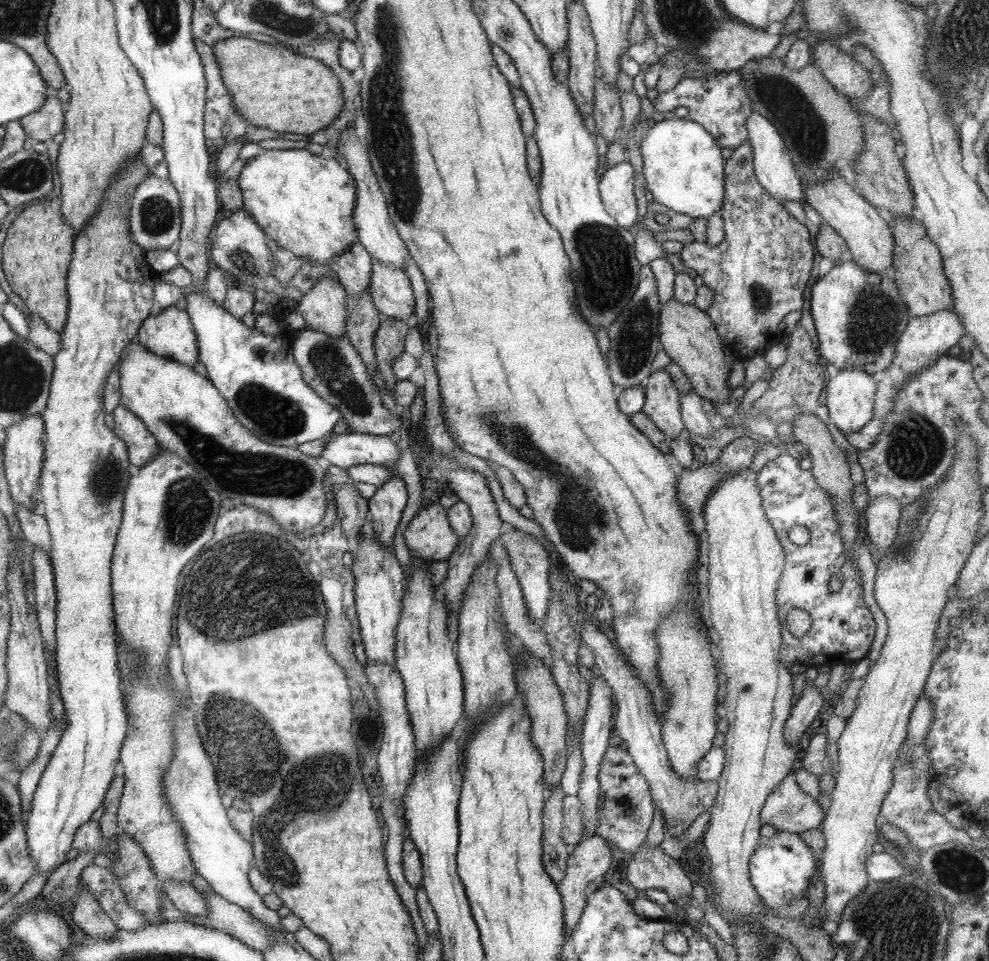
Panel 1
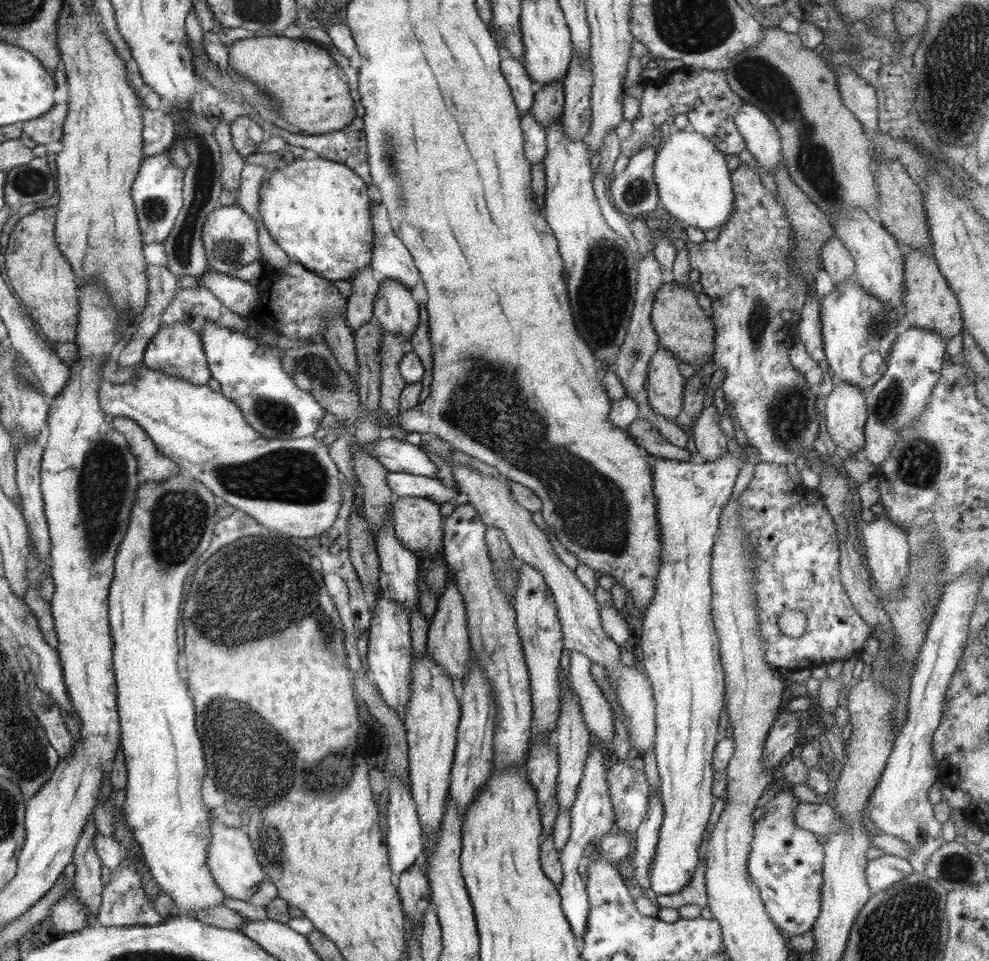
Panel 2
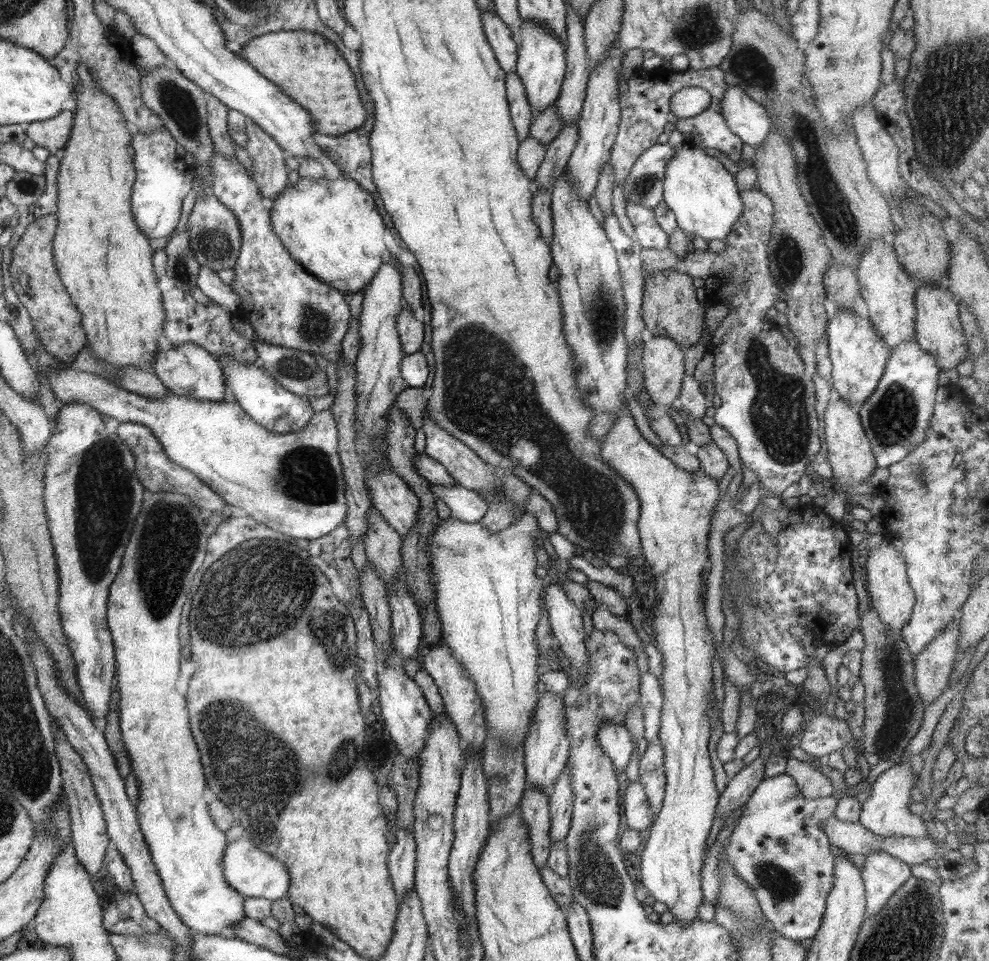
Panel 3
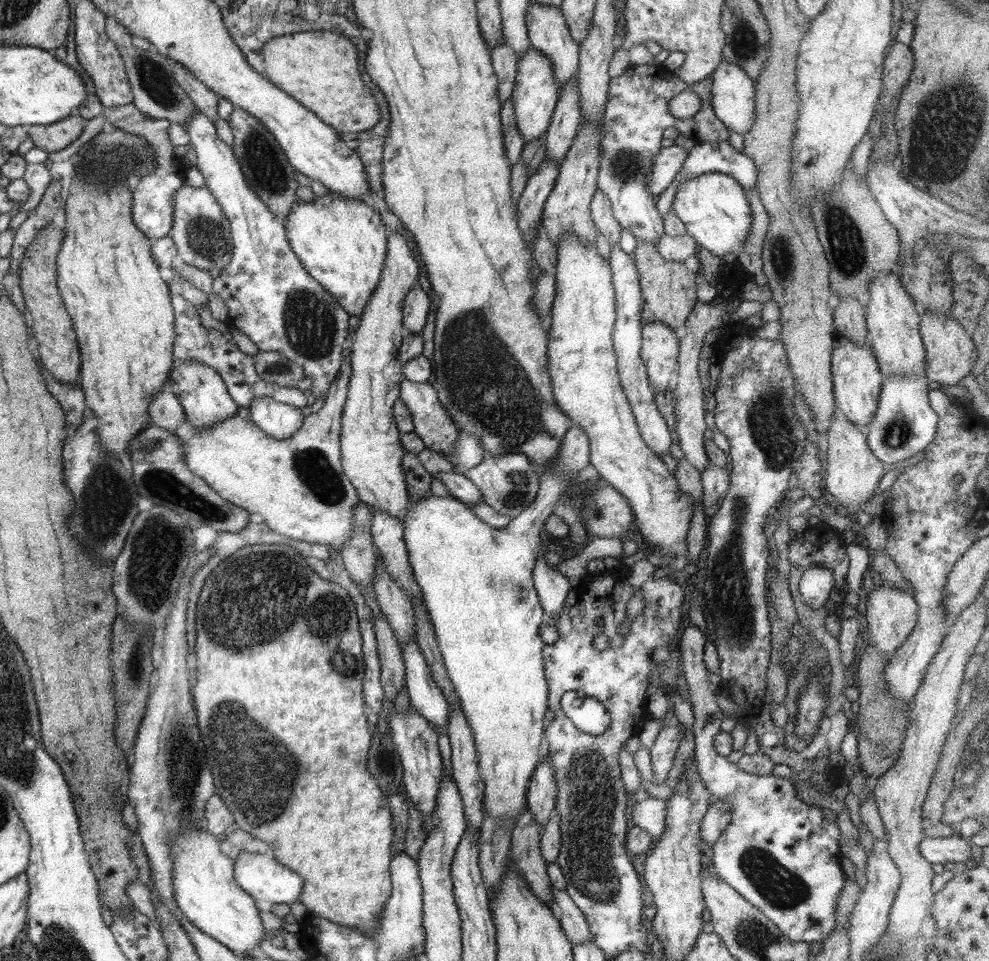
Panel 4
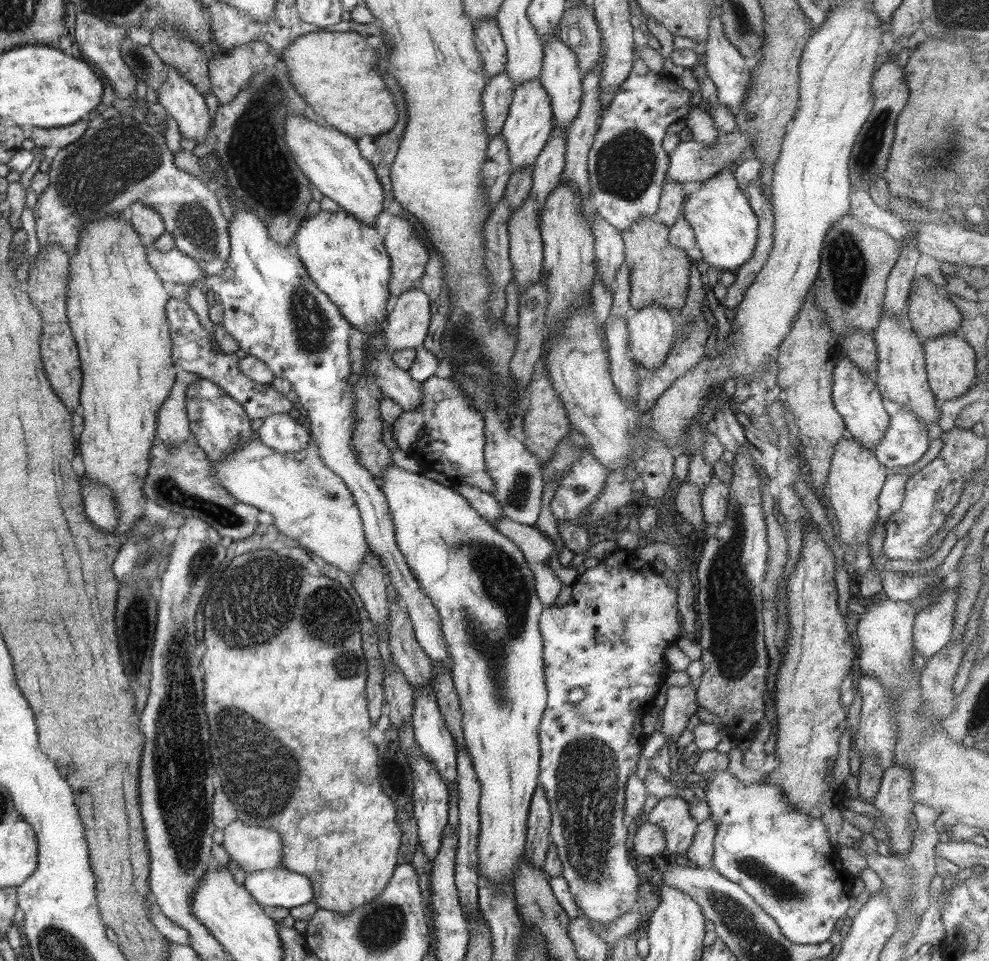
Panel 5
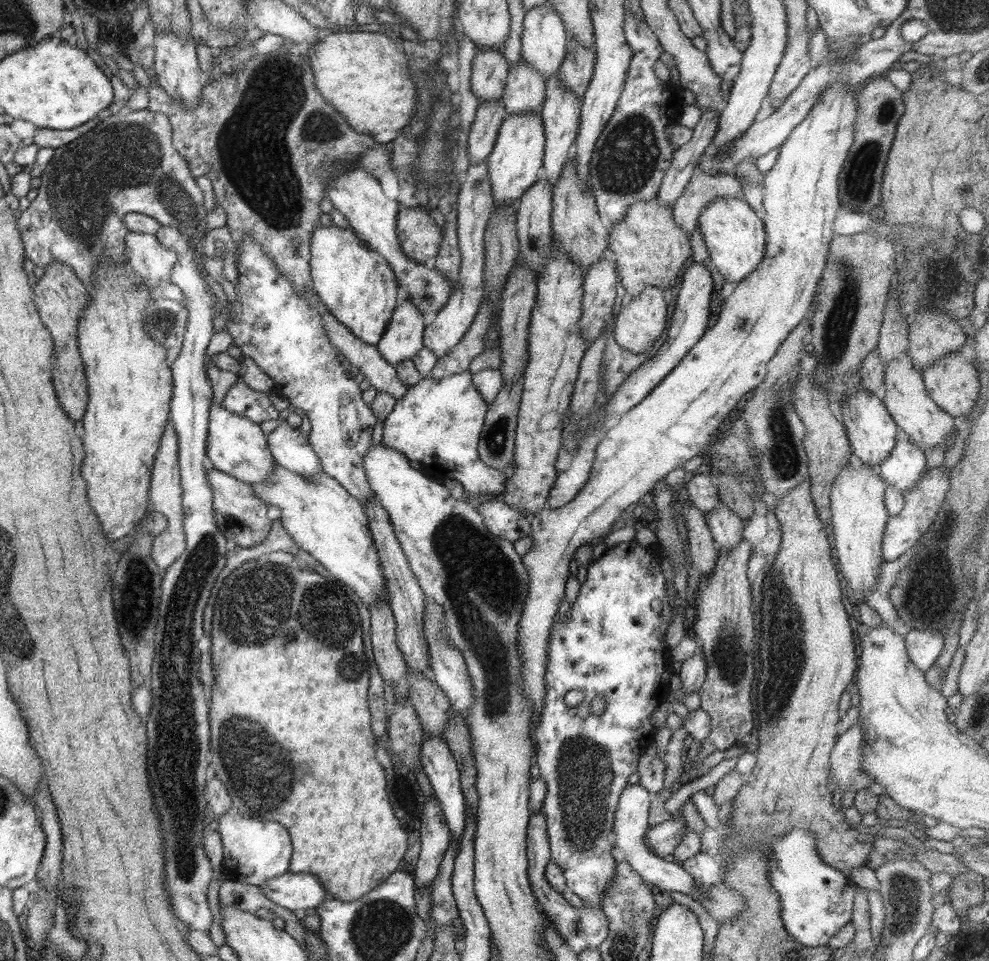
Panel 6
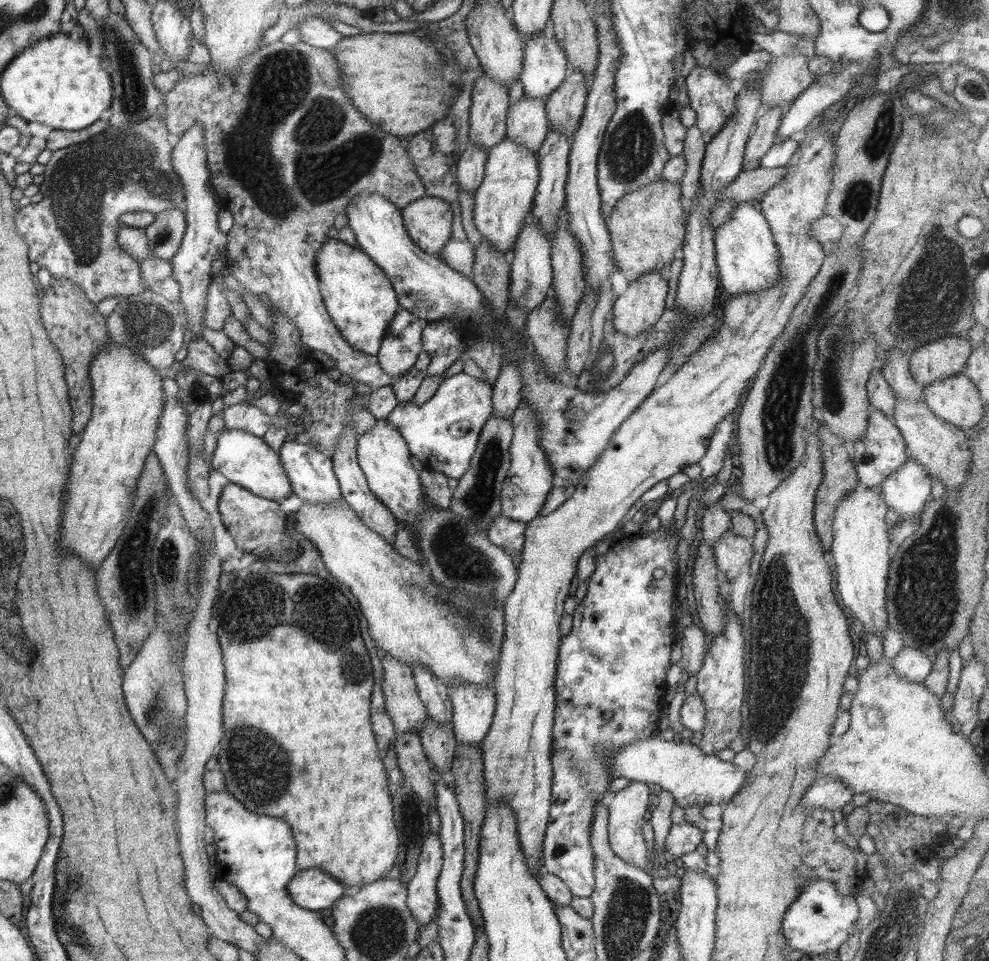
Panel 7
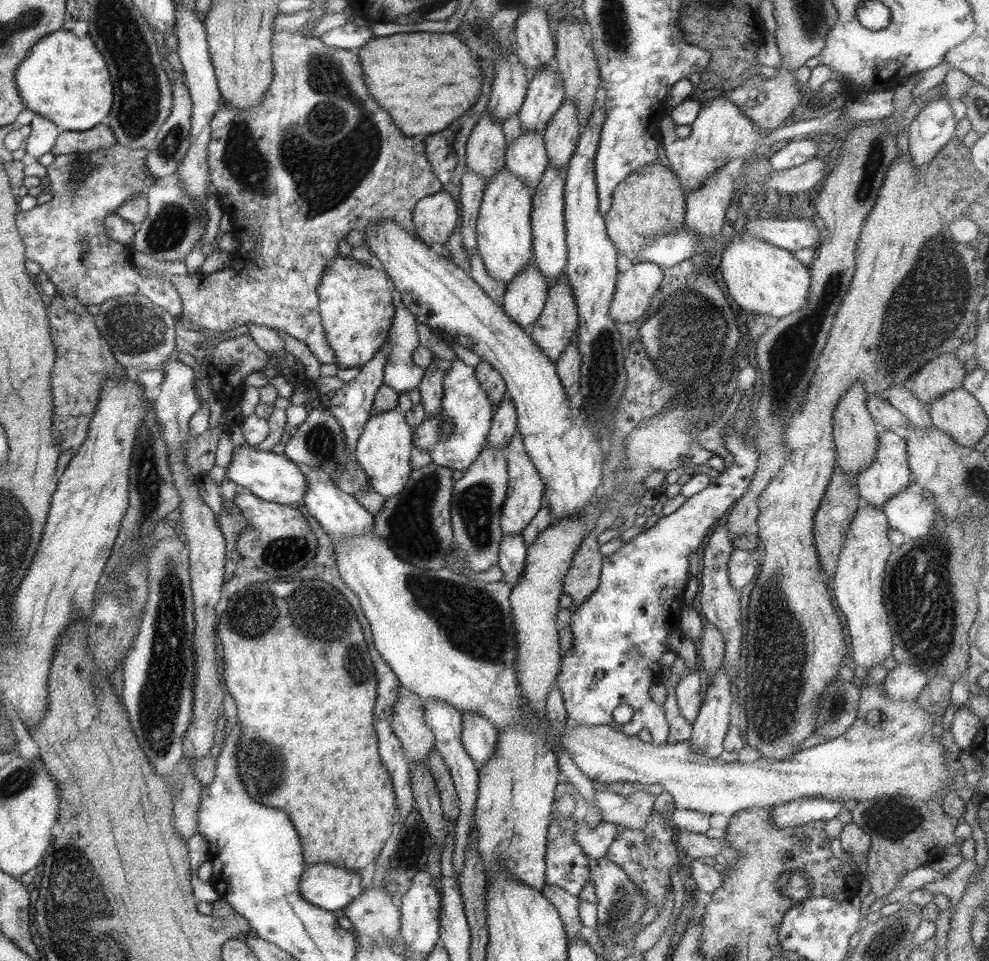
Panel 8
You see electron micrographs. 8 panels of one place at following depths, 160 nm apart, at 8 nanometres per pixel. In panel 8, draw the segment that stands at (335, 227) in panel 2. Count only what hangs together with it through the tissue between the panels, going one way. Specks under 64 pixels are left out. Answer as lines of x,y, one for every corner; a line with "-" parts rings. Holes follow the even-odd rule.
338,253
327,264
317,294
324,336
334,352
335,365
356,368
372,360
386,343
395,312
395,291
383,270

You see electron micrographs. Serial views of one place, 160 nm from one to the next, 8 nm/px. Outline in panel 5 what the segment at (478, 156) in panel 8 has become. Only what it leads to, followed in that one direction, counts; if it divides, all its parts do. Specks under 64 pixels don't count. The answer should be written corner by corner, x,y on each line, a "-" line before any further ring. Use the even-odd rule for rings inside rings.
494,19
473,22
476,48
480,53
484,74
488,80
504,72
507,63
507,48
501,30

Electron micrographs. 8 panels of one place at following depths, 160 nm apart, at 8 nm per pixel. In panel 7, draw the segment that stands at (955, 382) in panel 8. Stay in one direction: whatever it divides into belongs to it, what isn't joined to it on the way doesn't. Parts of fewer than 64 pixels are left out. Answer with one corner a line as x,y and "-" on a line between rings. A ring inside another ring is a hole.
950,335
946,338
938,338
912,352
912,356
908,359
911,375
917,383
924,387
928,386
931,382
962,373
972,352
972,342
967,340
966,336

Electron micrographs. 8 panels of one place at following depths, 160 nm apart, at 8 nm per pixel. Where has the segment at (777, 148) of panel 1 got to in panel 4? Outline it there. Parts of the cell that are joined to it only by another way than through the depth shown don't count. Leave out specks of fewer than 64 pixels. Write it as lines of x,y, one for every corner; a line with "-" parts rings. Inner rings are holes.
724,59
711,77
715,115
729,130
745,134
755,117
755,82
739,66

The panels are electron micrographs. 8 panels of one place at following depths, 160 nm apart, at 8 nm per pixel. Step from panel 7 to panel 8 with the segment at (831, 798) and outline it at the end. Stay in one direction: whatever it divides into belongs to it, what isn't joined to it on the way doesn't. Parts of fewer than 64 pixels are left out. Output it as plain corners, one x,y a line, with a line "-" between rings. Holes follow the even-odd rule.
800,798
772,808
770,822
776,828
805,826
812,822
830,821
837,818
843,802
826,798

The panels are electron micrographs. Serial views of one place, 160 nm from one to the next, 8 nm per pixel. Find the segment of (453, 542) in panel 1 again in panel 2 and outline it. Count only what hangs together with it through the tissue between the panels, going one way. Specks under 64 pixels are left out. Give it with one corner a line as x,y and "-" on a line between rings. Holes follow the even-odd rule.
395,496
391,504
395,535
417,557
434,557
443,550
441,504
427,498

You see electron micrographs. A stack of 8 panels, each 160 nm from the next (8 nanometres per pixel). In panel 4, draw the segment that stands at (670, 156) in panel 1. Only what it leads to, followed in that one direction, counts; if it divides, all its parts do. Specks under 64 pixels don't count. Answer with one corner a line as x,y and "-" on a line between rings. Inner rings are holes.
702,173
682,181
677,186
671,210
685,224
688,234
699,246
710,250
721,261
728,252
738,253
750,234
752,210
746,188
726,174

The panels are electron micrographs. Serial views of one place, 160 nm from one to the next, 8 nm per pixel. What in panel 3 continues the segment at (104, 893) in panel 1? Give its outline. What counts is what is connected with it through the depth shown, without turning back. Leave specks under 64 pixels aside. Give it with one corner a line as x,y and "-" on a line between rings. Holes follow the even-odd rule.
116,890
106,901
104,927
110,933
125,935
145,935
161,929
160,924
150,918
135,892

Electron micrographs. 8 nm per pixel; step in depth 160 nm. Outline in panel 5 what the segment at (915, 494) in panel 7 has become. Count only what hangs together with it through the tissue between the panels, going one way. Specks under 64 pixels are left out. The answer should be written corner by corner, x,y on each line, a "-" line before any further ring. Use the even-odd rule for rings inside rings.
900,407
896,414
892,414
889,428
874,450
876,458
888,470
912,465
928,450
931,441
927,426
914,413

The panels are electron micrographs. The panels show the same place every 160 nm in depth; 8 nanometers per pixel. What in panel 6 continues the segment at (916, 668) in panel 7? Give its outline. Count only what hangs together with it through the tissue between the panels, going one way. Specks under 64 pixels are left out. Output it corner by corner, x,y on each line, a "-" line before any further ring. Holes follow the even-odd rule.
909,628
904,637
910,660
925,673
941,655
945,635
936,629

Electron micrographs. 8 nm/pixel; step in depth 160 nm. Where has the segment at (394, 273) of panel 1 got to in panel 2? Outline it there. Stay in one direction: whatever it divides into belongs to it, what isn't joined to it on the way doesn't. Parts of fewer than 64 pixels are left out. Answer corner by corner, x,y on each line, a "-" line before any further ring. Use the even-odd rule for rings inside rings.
379,279
380,289
374,300
373,317
384,331
404,336
408,344
420,322
419,305
412,298
411,290
398,280

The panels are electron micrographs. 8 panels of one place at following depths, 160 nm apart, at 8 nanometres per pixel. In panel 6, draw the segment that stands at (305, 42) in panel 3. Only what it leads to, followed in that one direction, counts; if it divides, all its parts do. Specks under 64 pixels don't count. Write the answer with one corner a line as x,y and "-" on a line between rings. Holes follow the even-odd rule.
338,29
336,32
322,36
318,42
308,48
305,55
308,57
316,87
323,99
344,116
356,132
375,136
384,130
404,128
414,112
416,92
408,76
407,54
410,52
404,51
401,40
390,38
379,32

